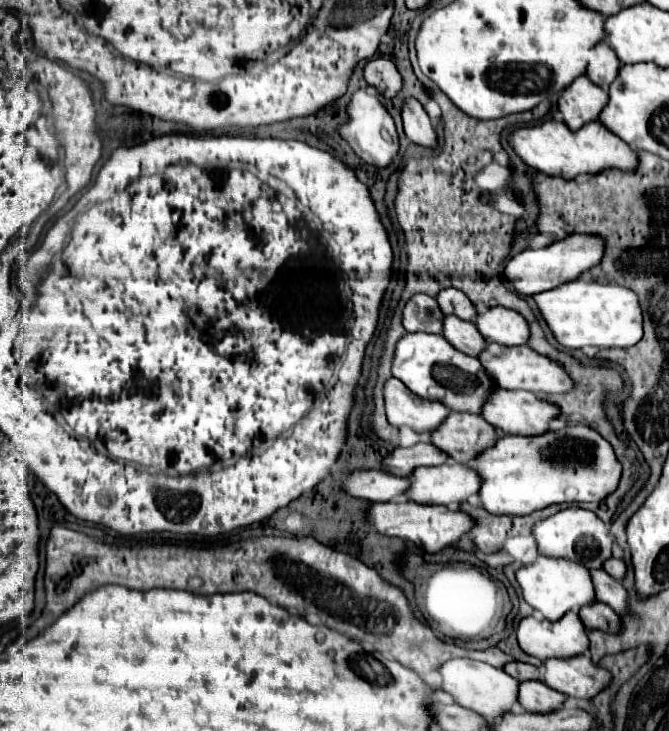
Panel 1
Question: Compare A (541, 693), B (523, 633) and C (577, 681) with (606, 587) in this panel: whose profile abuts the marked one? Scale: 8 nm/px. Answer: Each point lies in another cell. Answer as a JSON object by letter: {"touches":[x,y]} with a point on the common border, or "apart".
{"A":"apart","B":"apart","C":"apart"}

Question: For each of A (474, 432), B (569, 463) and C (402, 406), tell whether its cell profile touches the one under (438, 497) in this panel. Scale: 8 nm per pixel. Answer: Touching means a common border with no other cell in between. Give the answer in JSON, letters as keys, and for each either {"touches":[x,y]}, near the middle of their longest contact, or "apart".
{"A":{"touches":[459,463]},"B":{"touches":[477,475]},"C":"apart"}

